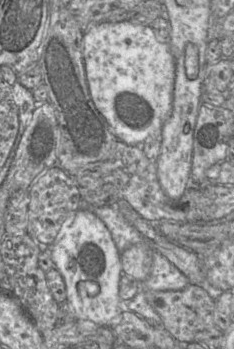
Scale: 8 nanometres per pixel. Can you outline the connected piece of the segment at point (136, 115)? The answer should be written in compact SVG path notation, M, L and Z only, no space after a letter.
M106 20L89 27L83 34L83 58L89 92L96 109L106 119L114 134L121 142L128 145L141 144L150 137L159 137L163 124L168 119L172 110L173 88L175 81L176 63L169 44L159 42L150 26L132 23L128 20L122 22L108 22Z

